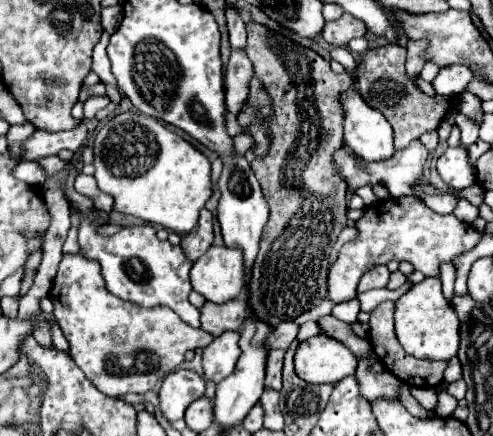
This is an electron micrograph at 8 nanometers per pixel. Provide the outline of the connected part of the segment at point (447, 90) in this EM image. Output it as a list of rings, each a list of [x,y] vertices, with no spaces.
[[[448,66],[440,68],[432,86],[440,96],[458,96],[466,90],[472,80],[472,72],[464,66]]]

